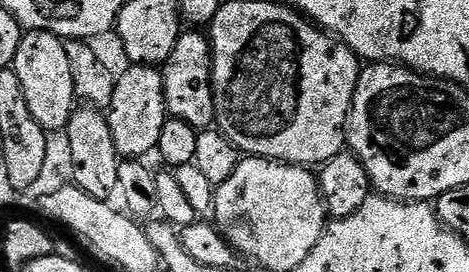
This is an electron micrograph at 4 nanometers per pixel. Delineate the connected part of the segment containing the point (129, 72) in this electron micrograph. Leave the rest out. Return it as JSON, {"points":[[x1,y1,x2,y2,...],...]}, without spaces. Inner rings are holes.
{"points":[[133,65,126,69,115,80,107,121,119,156,124,159,142,159,157,148,160,131,168,119,163,77,155,66]]}

